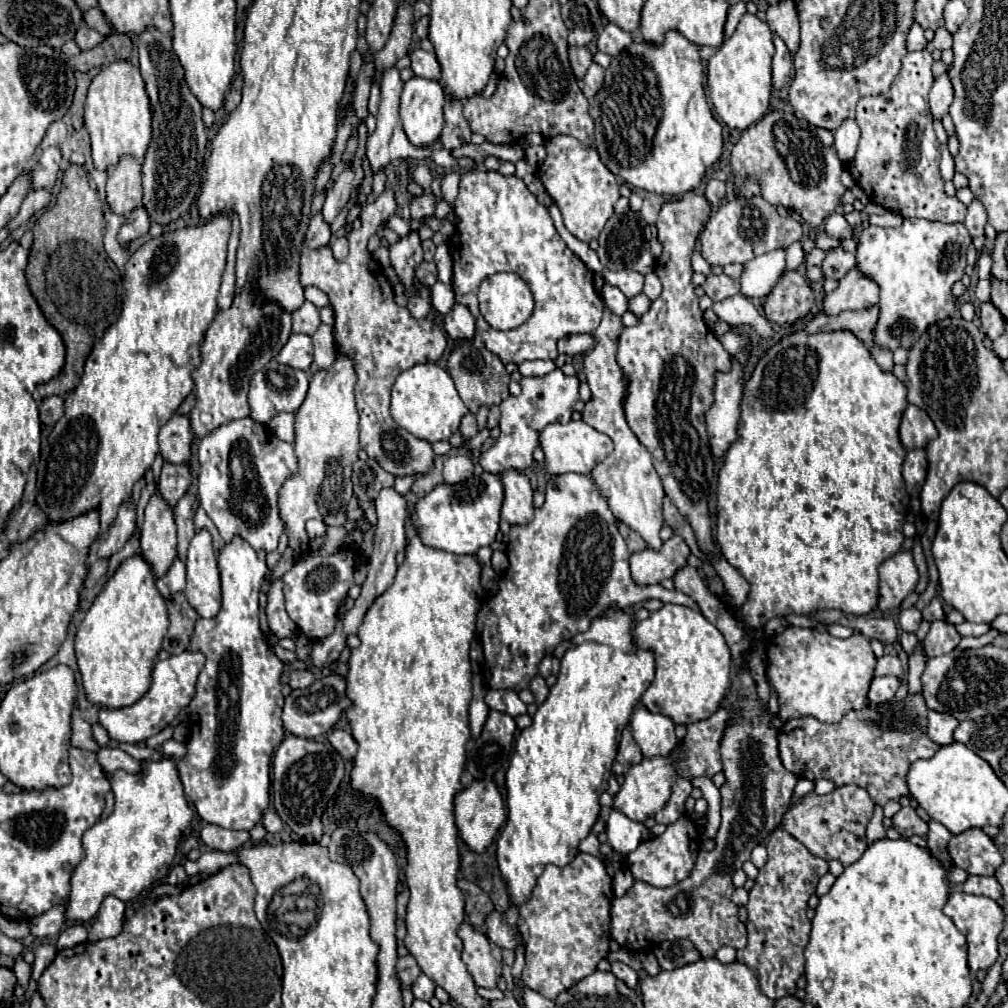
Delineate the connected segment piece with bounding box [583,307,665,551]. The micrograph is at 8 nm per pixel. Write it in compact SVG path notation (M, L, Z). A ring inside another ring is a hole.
M605 307L603 319L593 333L595 349L585 355L585 363L583 363L583 373L587 377L587 383L589 383L591 395L593 395L585 403L583 421L601 433L607 433L615 443L615 451L591 471L591 477L597 483L597 487L601 489L601 493L607 497L613 515L621 523L631 527L635 533L639 533L647 541L647 545L657 551L663 545L659 539L659 529L663 525L661 501L663 501L665 493L663 493L663 485L659 481L659 475L653 469L651 453L635 437L635 433L629 429L629 425L625 421L623 403L625 403L625 393L627 393L629 381L625 381L625 375L621 373L621 367L617 365L617 359L615 359L621 329L623 329L621 317L611 313Z

